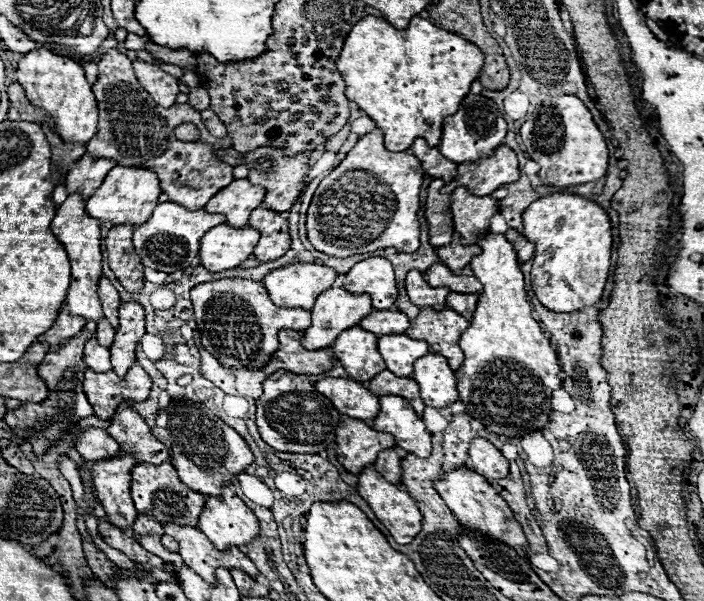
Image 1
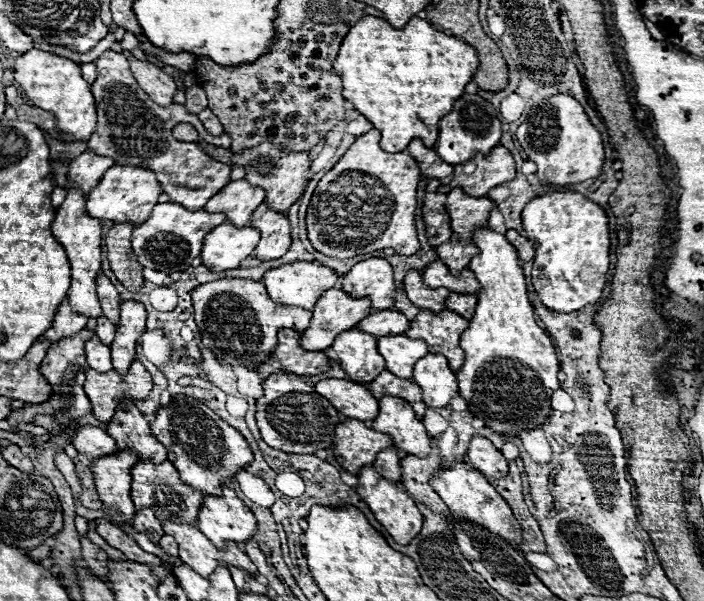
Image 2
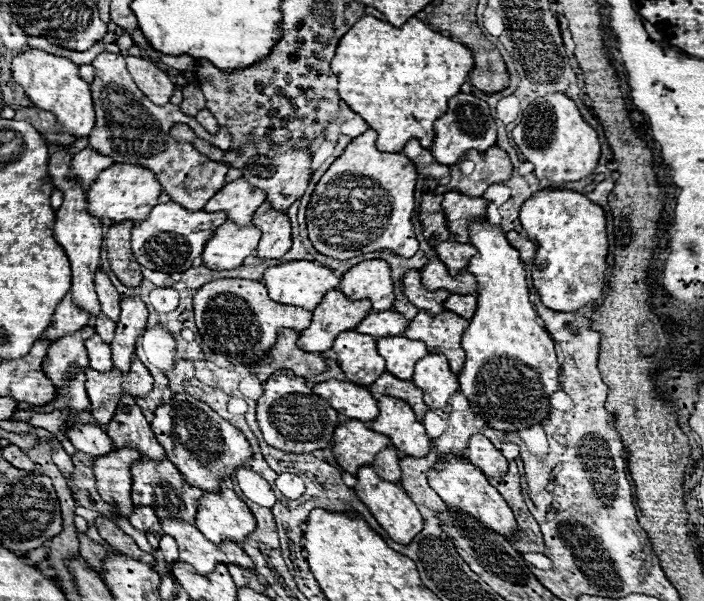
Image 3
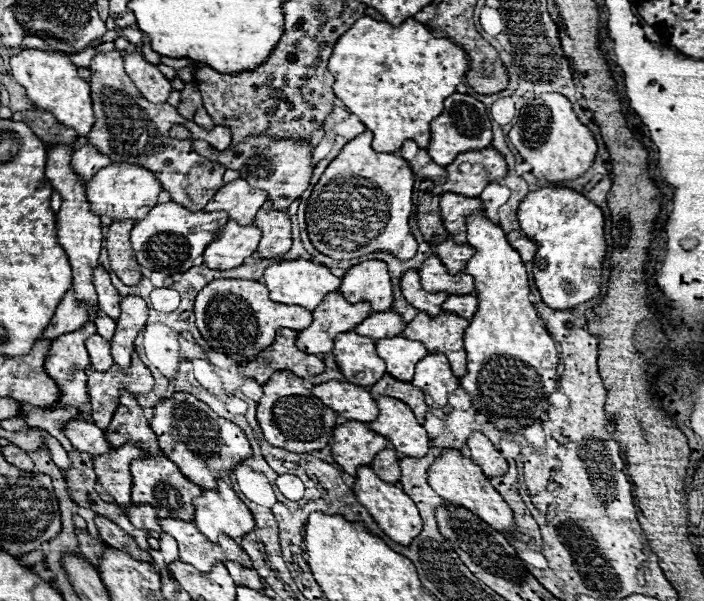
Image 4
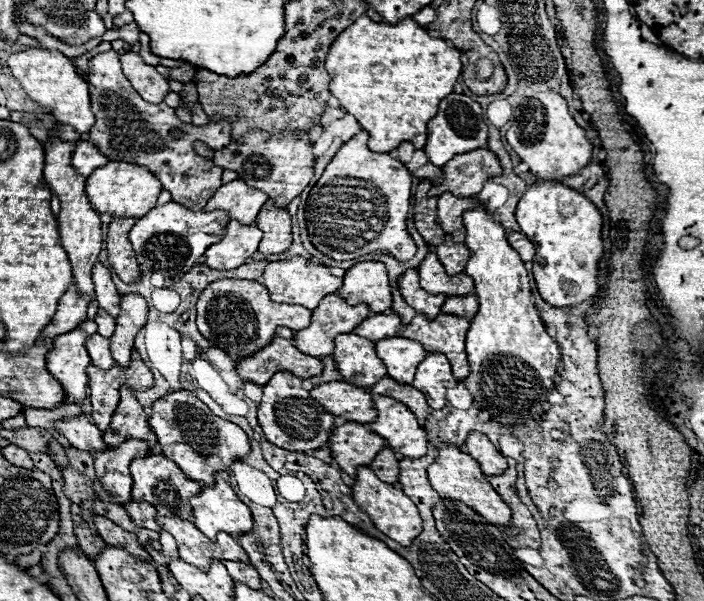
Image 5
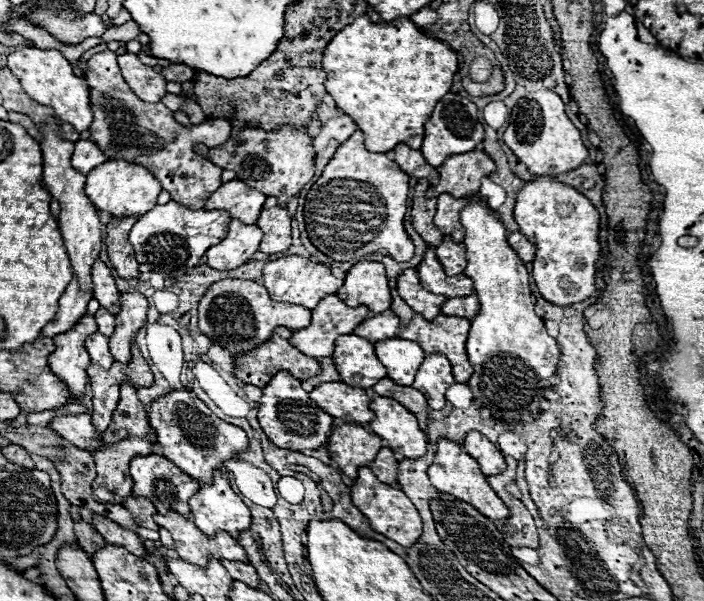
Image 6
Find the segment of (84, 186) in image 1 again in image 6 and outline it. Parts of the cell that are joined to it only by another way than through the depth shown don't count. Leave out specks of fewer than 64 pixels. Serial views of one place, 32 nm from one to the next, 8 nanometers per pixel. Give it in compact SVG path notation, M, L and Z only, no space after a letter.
M78 140L76 142L76 150L72 154L72 166L82 172L88 174L92 168L96 168L98 164L104 164L108 158L102 154L102 150L92 142L92 140Z

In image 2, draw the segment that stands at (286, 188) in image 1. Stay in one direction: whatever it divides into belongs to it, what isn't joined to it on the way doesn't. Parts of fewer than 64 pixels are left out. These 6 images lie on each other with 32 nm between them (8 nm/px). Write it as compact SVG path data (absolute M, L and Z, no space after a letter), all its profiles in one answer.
M264 142L242 150L234 152L232 156L232 166L242 166L246 170L246 180L252 186L260 186L266 190L266 204L272 210L286 212L306 190L308 184L308 172L310 172L310 158L308 152L290 152L288 148L278 148L278 150L264 150Z

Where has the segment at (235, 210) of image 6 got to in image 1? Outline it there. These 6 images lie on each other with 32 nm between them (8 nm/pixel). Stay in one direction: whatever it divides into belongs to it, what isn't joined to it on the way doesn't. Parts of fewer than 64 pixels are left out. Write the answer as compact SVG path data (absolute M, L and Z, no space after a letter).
M246 178L230 182L224 190L210 198L204 206L206 212L220 212L226 216L226 222L234 228L248 226L248 218L254 208L258 208L264 200L266 190L260 186L252 186Z

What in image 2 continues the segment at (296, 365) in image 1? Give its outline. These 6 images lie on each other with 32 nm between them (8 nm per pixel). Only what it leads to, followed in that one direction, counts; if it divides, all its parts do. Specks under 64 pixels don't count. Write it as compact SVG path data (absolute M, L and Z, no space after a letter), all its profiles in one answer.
M280 330L278 346L270 354L270 358L256 368L260 378L268 378L276 370L288 370L298 376L316 376L326 372L328 358L324 352L306 352L298 346L300 332L296 330Z

